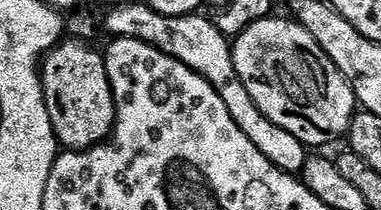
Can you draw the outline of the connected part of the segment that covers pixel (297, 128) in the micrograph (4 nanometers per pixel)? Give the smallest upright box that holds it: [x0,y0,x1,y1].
[231,16,358,147]

